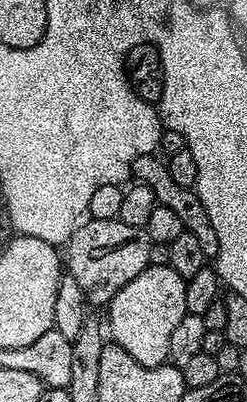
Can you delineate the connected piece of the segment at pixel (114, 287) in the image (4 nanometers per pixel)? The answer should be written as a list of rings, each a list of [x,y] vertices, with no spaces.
[[[111,219],[86,220],[78,224],[67,242],[68,276],[73,277],[79,287],[83,287],[83,295],[90,306],[108,306],[115,294],[123,291],[123,287],[127,287],[135,275],[147,268],[152,246],[153,242],[144,229],[131,227],[131,223]]]

